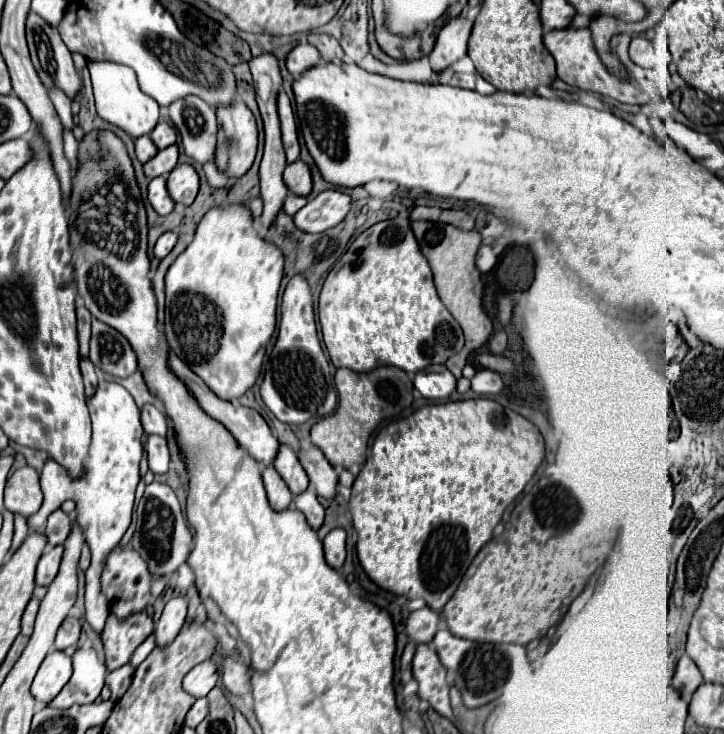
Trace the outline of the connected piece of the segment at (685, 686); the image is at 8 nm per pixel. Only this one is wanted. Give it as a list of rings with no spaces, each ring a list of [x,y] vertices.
[[[683,655],[677,663],[677,671],[673,677],[673,687],[681,693],[683,701],[691,701],[691,695],[695,693],[695,689],[703,683],[703,675],[699,671],[699,667],[687,657]]]

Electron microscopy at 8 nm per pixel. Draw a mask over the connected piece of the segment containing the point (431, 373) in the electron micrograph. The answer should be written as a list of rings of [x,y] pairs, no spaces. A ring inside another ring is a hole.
[[[434,364],[425,371],[419,371],[413,379],[413,385],[425,399],[445,400],[455,391],[457,379],[445,365]]]

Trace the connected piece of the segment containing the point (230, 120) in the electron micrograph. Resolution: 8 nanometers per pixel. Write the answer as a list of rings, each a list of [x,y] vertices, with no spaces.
[[[235,101],[231,107],[217,109],[219,121],[219,147],[215,165],[231,179],[239,179],[249,171],[257,153],[257,123],[253,113],[243,101]]]

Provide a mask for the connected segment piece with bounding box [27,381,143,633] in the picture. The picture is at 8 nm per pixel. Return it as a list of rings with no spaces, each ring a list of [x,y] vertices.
[[[101,381],[95,395],[87,399],[87,405],[93,419],[93,441],[85,463],[87,471],[83,479],[75,481],[67,475],[67,471],[57,467],[53,459],[49,459],[41,473],[41,489],[45,501],[41,509],[27,519],[27,525],[31,531],[41,531],[45,527],[47,517],[55,509],[59,509],[65,499],[73,499],[77,503],[74,523],[79,523],[87,531],[87,545],[91,549],[91,567],[85,575],[85,609],[87,609],[85,619],[97,633],[101,633],[105,619],[109,615],[109,607],[99,579],[109,553],[121,541],[123,533],[131,523],[135,487],[139,483],[139,461],[143,455],[143,447],[141,447],[143,427],[139,421],[139,407],[135,405],[129,391],[119,383]]]

